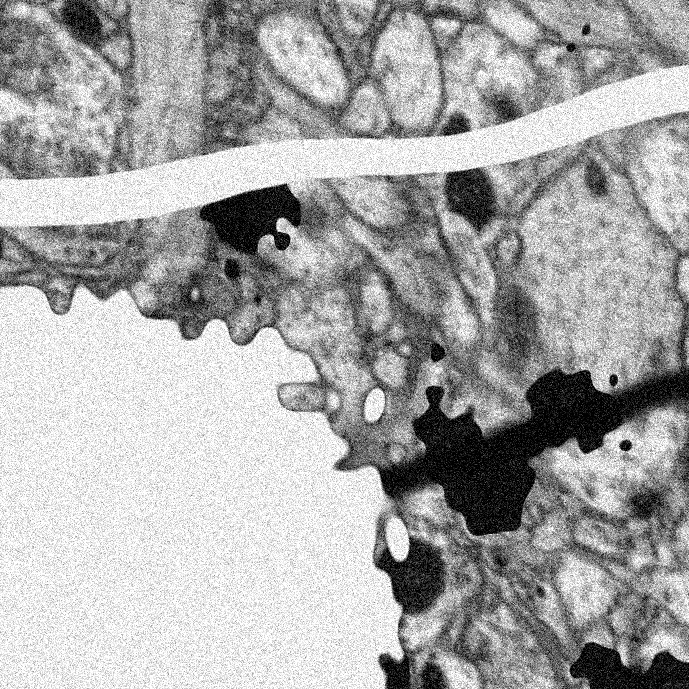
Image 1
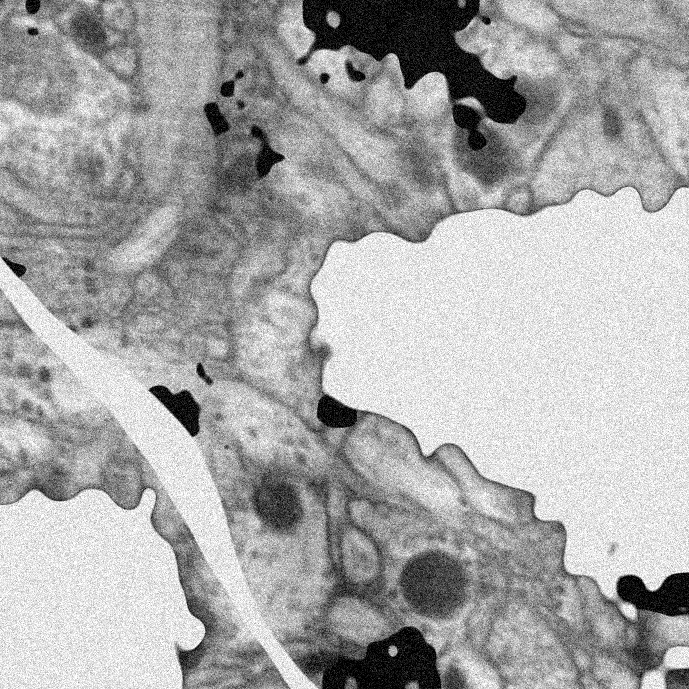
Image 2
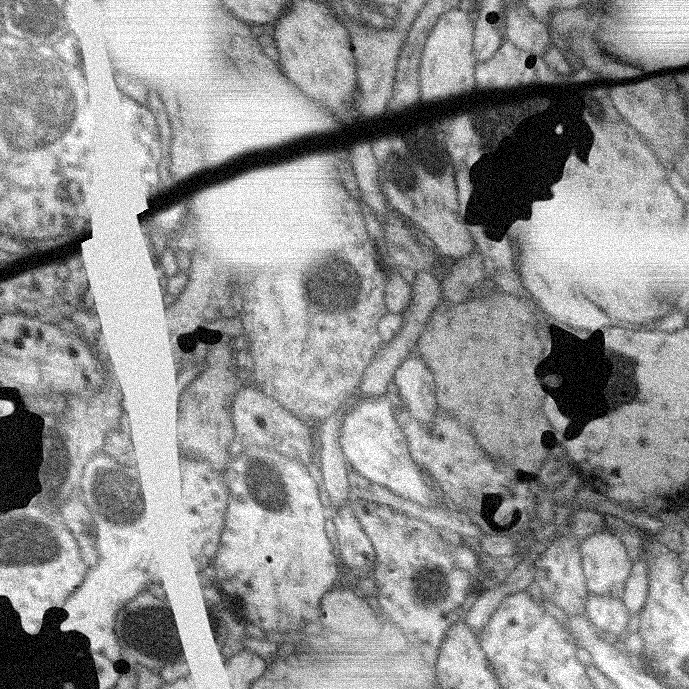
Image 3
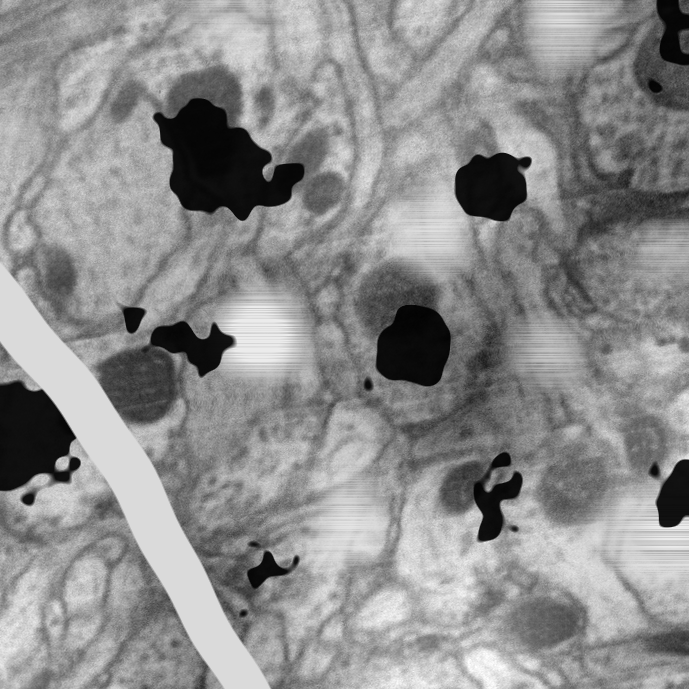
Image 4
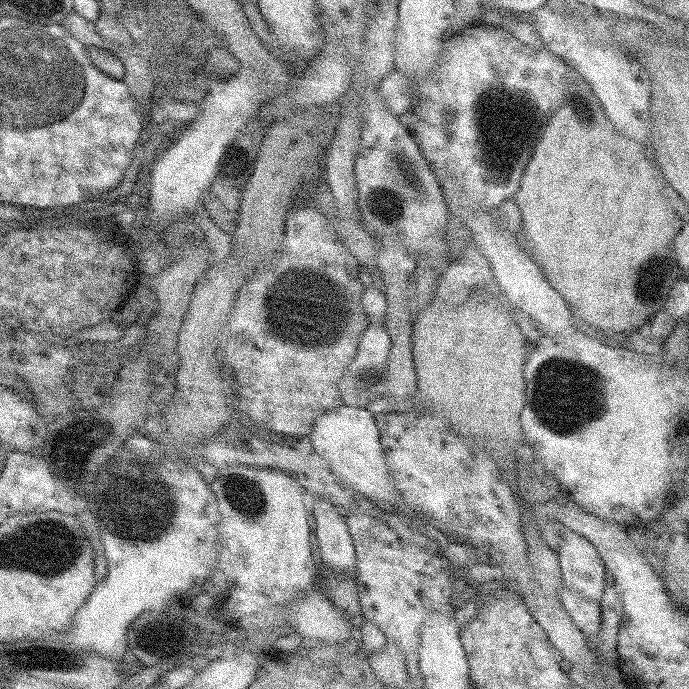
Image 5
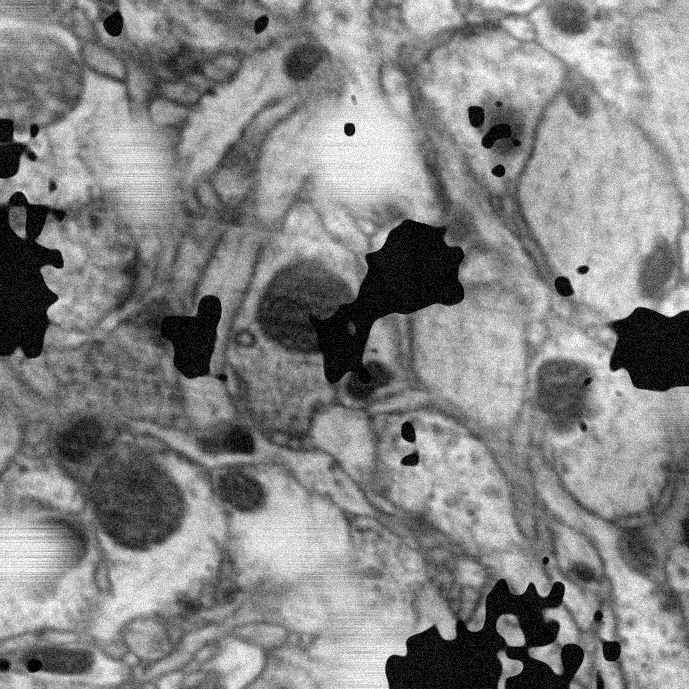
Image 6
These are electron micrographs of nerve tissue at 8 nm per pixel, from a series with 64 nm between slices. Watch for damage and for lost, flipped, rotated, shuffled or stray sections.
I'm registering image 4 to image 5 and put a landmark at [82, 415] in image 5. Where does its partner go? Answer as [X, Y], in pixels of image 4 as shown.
[630, 400]

